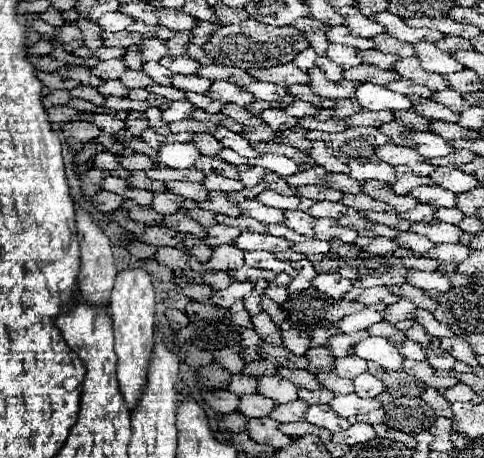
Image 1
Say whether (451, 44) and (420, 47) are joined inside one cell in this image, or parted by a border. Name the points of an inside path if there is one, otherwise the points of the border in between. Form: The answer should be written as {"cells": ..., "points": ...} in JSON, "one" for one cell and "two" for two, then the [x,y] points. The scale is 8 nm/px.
{"cells":"two","points":[[435,43],[435,46],[437,46],[439,50],[443,50],[443,52],[448,52],[449,54],[453,55]]}

